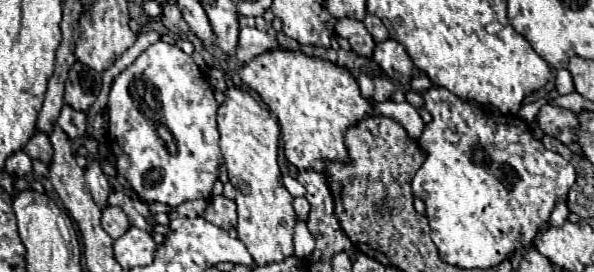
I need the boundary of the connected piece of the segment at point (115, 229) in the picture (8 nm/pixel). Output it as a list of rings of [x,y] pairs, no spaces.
[[[106,205],[102,209],[102,227],[104,231],[112,237],[112,239],[118,239],[122,233],[126,233],[126,229],[130,227],[128,223],[128,217],[126,213],[116,207],[116,205]]]

